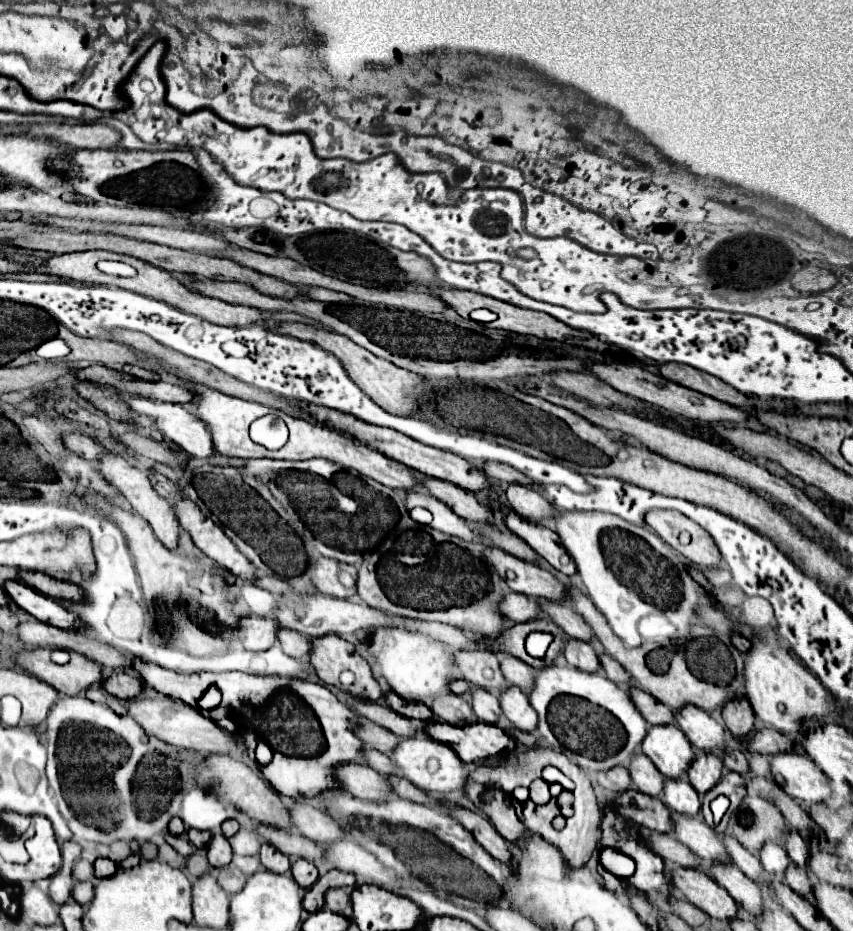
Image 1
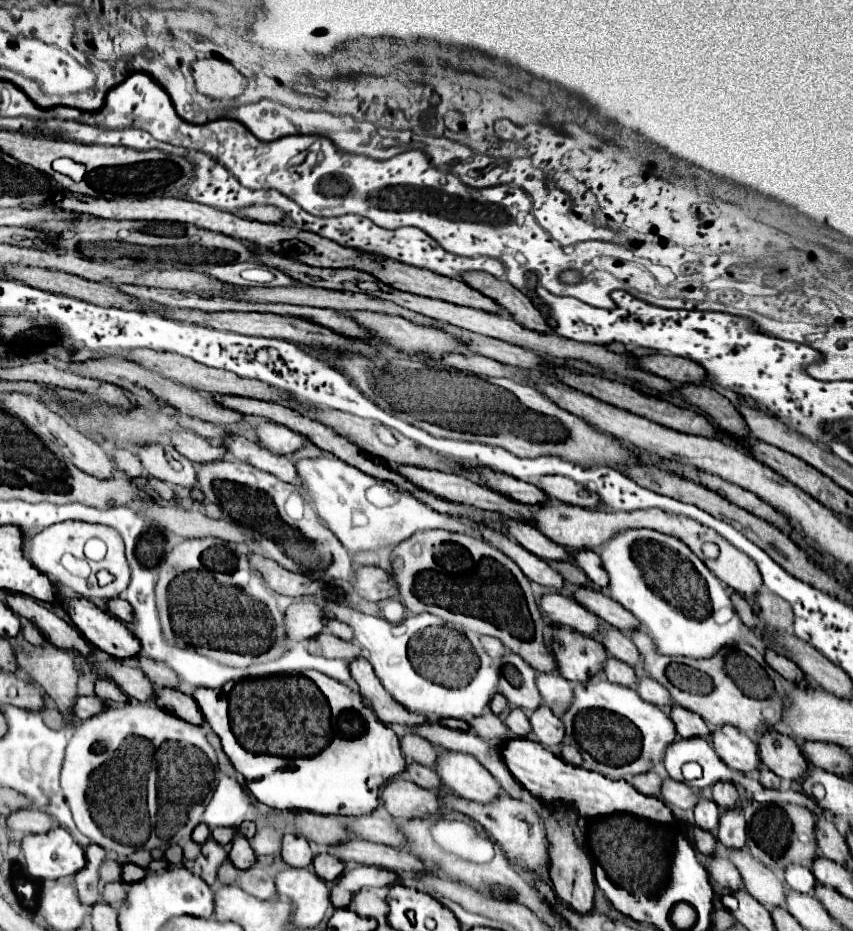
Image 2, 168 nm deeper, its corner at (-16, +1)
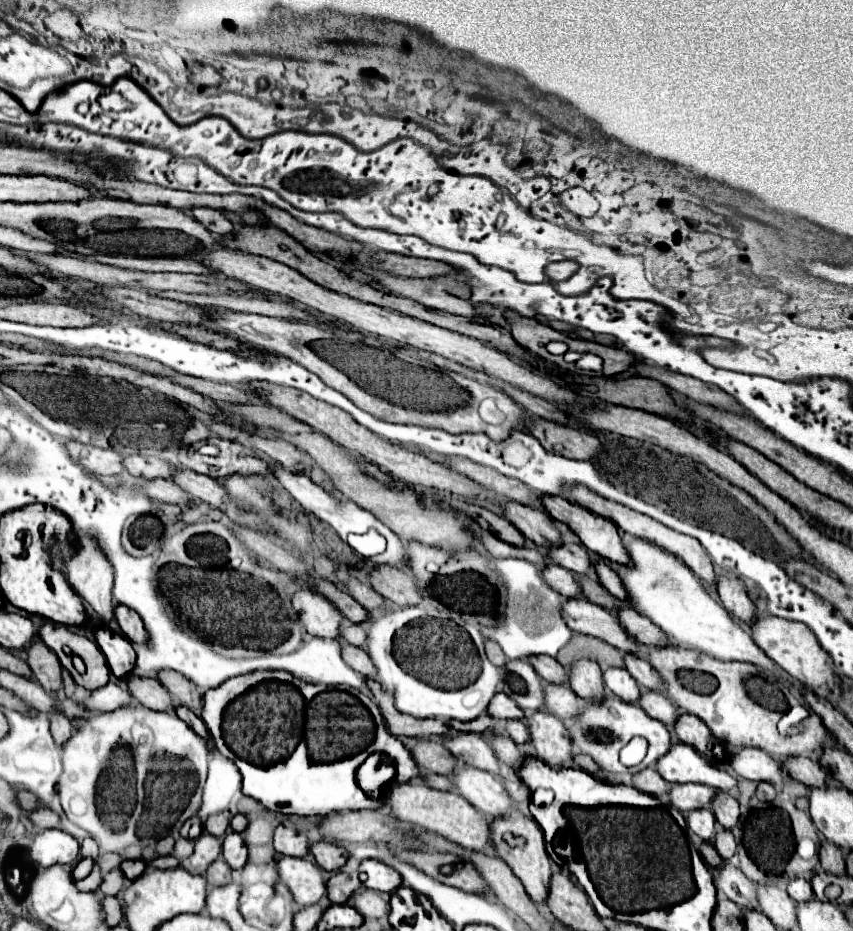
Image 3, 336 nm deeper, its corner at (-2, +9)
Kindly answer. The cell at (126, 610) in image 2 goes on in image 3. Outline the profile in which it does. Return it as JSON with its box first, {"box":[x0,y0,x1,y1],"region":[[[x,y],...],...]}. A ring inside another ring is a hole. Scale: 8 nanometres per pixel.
{"box":[114,605,146,643],"region":[[[116,605],[114,617],[116,617],[122,633],[126,633],[126,637],[130,637],[130,641],[136,641],[136,643],[146,641],[146,631],[144,631],[142,619],[136,611],[128,609],[126,605]]]}

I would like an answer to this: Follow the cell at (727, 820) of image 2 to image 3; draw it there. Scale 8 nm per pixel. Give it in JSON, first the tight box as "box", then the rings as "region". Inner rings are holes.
{"box":[714,829,736,859],"region":[[[720,829],[714,837],[714,847],[716,847],[716,851],[720,853],[722,859],[730,859],[734,855],[734,849],[736,849],[734,835],[728,829]]]}

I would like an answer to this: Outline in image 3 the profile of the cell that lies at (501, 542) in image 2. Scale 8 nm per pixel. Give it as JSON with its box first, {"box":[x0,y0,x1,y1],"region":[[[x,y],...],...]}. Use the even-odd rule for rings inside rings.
{"box":[542,563,580,597],"region":[[[554,563],[544,565],[544,569],[542,569],[542,579],[544,579],[554,591],[558,591],[560,595],[566,595],[566,597],[576,597],[576,595],[580,595],[580,587],[578,587],[578,583],[576,583],[574,573],[570,573],[568,569],[562,569],[560,565],[554,565]]]}

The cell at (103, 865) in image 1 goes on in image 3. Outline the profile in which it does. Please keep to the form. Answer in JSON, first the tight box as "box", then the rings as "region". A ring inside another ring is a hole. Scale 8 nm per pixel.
{"box":[120,859,146,881],"region":[[[138,859],[138,861],[122,861],[120,869],[122,869],[124,877],[132,881],[132,879],[136,879],[136,877],[142,875],[142,871],[146,869],[146,863],[142,859]]]}

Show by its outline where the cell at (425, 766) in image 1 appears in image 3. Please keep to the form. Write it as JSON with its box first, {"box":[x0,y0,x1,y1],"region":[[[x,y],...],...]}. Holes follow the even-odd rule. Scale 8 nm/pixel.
{"box":[452,763,510,817],"region":[[[456,763],[452,785],[456,791],[478,811],[484,811],[488,817],[502,817],[510,811],[510,797],[504,785],[488,771]]]}

